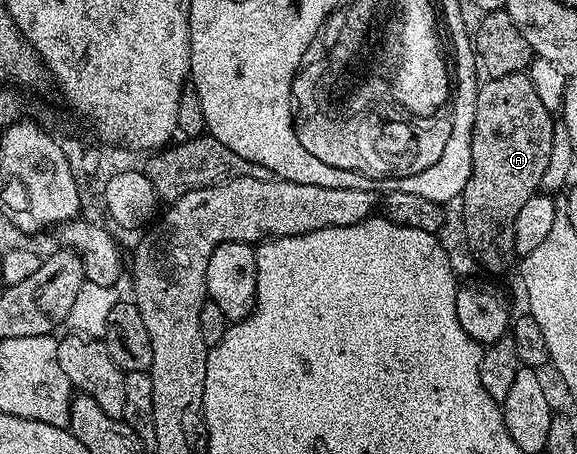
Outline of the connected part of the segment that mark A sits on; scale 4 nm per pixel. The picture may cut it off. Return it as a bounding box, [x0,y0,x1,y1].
[460,72,554,272]

